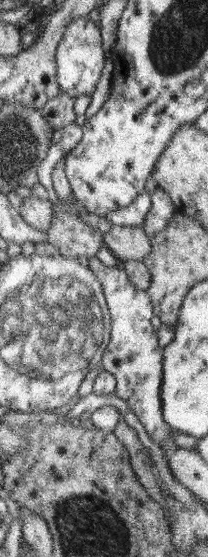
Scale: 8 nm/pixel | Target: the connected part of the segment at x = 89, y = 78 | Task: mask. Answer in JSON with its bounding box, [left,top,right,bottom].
[56,16,105,97]

